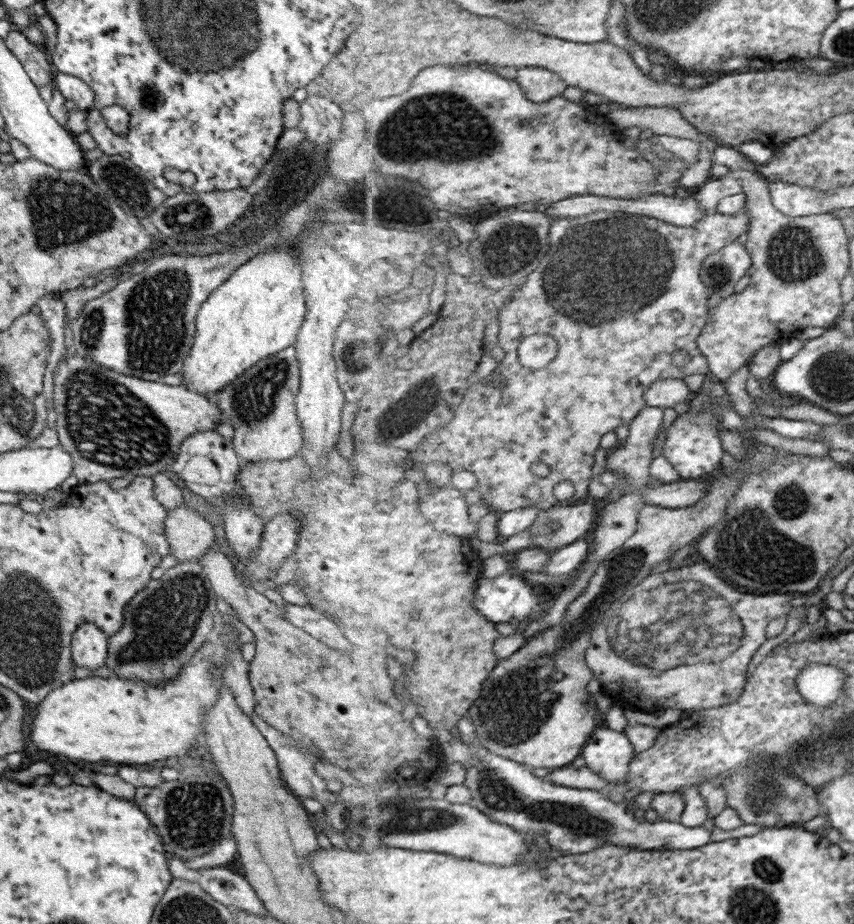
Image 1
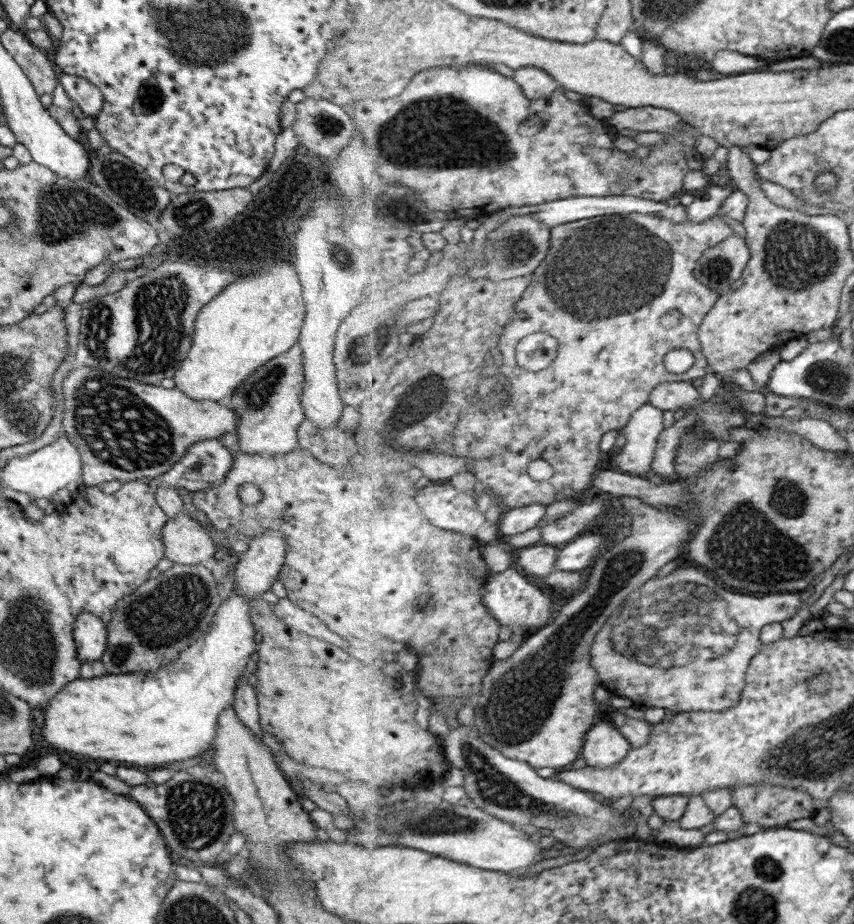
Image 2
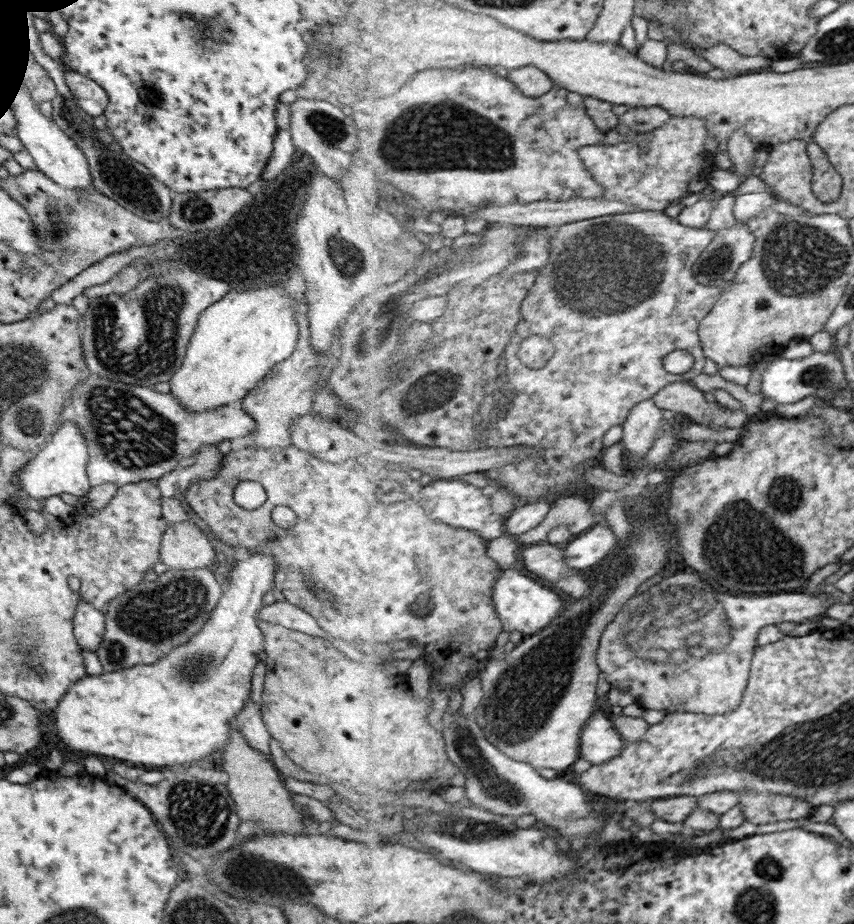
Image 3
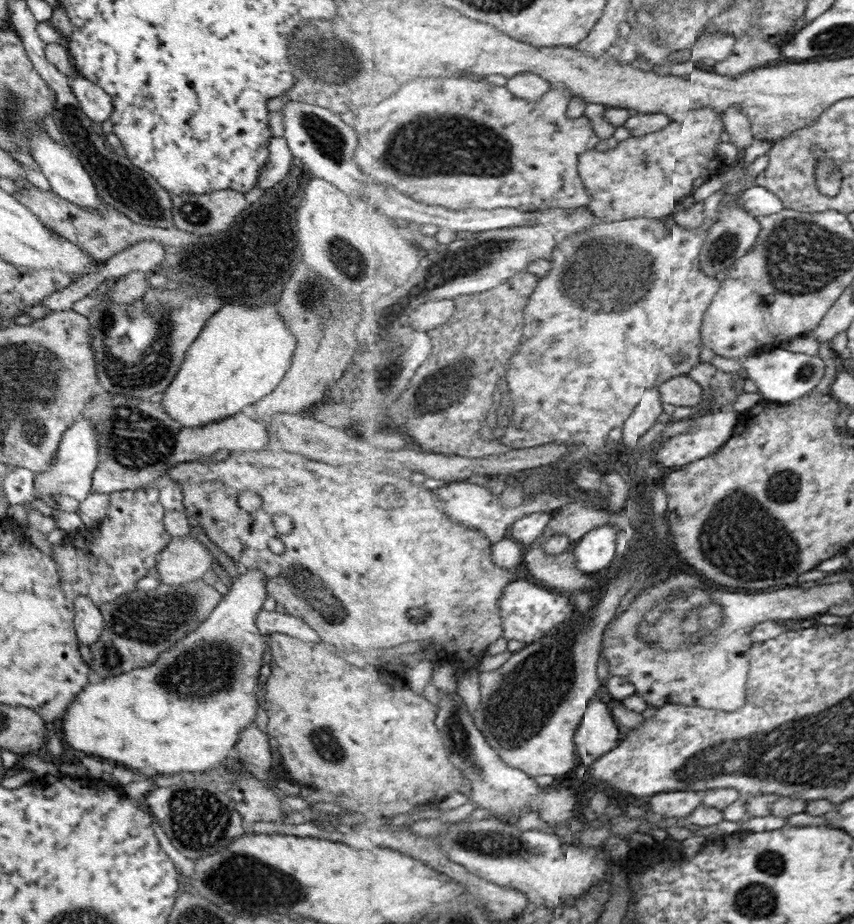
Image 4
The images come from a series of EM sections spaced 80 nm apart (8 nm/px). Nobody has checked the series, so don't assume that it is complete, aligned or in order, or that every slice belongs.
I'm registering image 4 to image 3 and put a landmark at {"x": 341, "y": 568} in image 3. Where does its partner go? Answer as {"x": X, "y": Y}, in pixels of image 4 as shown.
{"x": 340, "y": 574}

